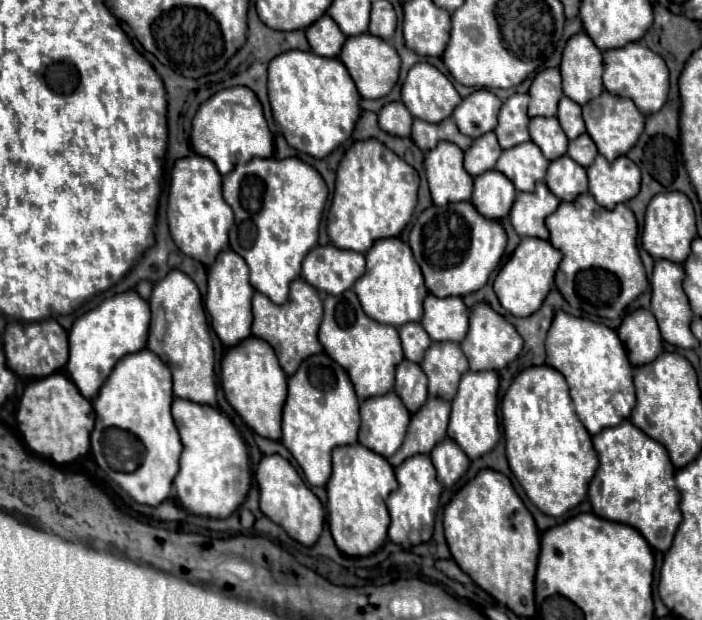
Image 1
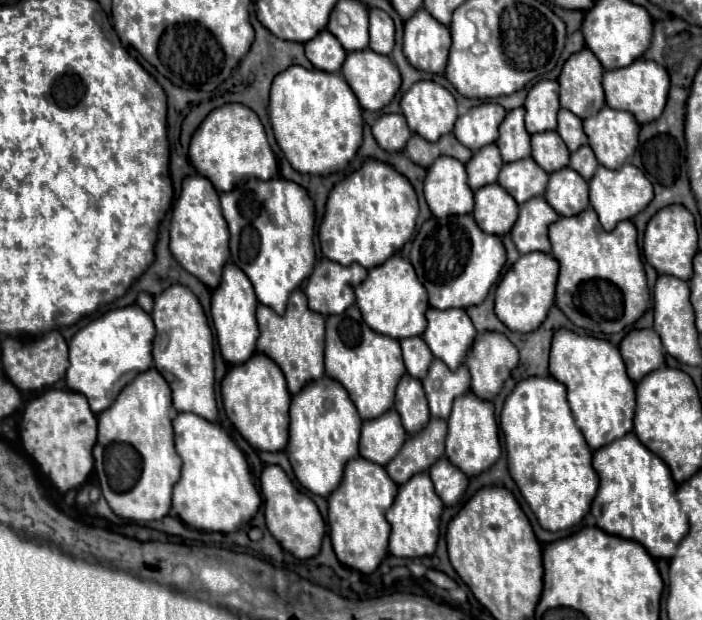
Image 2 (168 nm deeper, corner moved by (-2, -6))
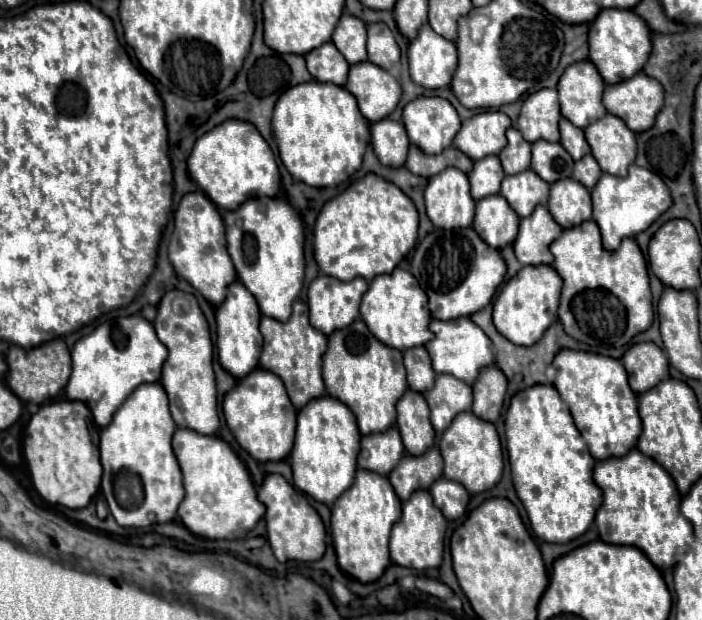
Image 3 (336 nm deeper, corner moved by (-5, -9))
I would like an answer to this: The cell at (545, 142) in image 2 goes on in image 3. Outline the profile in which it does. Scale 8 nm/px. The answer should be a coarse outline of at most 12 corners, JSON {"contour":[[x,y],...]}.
{"contour":[[532,144],[532,170],[548,184],[572,174],[562,144]]}

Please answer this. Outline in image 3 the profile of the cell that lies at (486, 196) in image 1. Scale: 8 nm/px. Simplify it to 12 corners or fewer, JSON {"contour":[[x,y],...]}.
{"contour":[[492,194],[476,202],[474,230],[492,248],[516,240],[520,218]]}

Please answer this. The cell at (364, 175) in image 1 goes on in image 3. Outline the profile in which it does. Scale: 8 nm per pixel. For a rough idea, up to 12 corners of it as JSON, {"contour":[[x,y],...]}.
{"contour":[[370,172],[324,204],[320,272],[390,274],[414,248],[418,210]]}

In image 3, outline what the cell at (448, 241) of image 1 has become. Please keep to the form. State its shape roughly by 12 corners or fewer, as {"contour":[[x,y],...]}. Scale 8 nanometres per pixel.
{"contour":[[472,228],[432,230],[412,274],[432,316],[492,302],[506,262]]}

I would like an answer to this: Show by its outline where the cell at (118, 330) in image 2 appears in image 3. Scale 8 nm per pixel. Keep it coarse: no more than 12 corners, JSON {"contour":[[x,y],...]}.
{"contour":[[132,314],[72,348],[68,400],[102,428],[136,386],[160,380],[166,346]]}

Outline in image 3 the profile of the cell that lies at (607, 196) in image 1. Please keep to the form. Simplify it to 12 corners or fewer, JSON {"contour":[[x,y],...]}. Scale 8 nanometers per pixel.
{"contour":[[632,164],[592,190],[604,248],[646,230],[672,198],[660,176]]}

